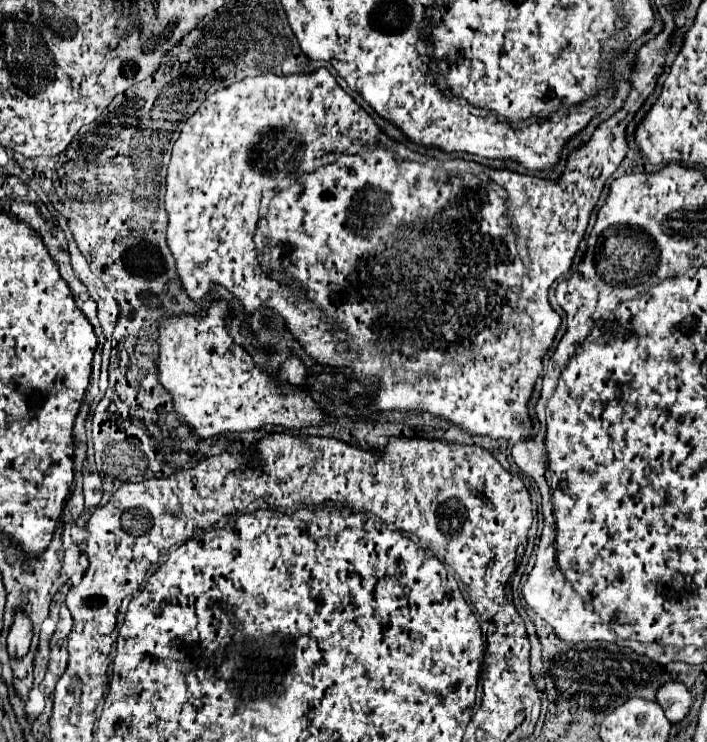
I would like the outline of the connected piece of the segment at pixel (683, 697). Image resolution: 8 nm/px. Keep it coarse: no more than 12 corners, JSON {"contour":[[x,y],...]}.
{"contour":[[667,680],[657,702],[669,722],[681,722],[691,694],[681,682]]}

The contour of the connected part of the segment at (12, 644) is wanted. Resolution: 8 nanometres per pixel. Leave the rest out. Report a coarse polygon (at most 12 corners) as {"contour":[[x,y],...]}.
{"contour":[[17,614],[7,636],[11,660],[29,652],[31,620]]}

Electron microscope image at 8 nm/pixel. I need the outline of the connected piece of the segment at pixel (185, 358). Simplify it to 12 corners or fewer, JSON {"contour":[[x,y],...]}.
{"contour":[[227,302],[161,322],[159,382],[201,436],[305,428],[227,334]]}

